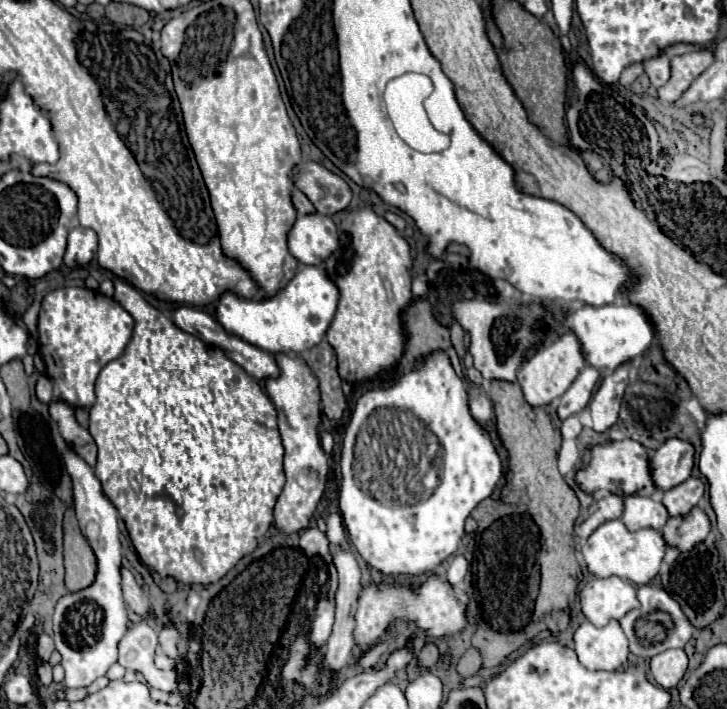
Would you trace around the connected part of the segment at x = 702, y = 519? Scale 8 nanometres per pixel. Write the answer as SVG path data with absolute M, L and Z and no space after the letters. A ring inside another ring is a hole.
M693 508L689 514L669 518L663 528L667 546L675 546L679 552L689 552L695 544L703 542L711 530L709 518L701 508Z

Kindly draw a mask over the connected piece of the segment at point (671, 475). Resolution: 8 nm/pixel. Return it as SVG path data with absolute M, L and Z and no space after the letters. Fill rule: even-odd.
M679 438L667 440L649 458L649 468L655 488L671 490L677 484L685 482L691 476L693 462L695 462L695 450L689 442L683 442Z

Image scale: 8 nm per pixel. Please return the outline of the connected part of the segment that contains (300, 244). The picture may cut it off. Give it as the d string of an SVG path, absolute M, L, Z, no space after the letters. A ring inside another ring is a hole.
M323 214L297 218L289 232L289 250L301 264L321 266L337 250L337 244L337 226Z

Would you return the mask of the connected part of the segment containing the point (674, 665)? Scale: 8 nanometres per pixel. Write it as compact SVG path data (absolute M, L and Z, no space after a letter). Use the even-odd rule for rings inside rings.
M665 650L651 658L651 676L663 688L675 688L687 672L687 654L677 650Z

